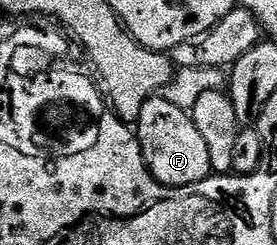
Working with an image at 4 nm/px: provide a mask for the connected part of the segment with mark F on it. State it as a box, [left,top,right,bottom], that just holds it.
[137,96,212,186]

